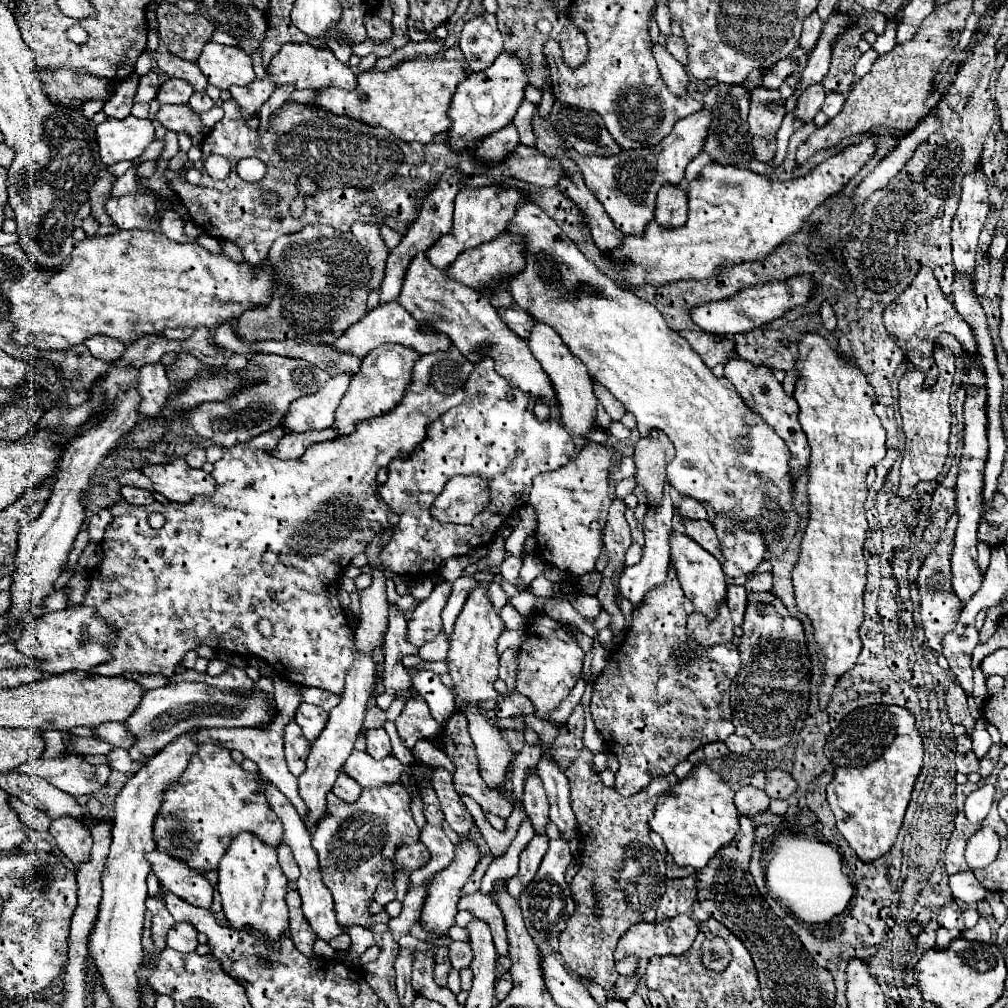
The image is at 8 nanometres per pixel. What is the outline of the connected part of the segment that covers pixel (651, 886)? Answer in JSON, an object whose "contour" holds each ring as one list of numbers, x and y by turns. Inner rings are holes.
{"contour":[[583,747,579,751,579,757,565,769,565,775,571,783,571,805,577,815,579,823,579,839,583,845,581,851,581,867,577,875,571,881,573,899,577,901,577,909,571,915,567,929,559,937,559,953,563,957,563,963,575,971,579,977,589,977,597,981,603,989,609,989,615,985,619,973,615,969,613,961,613,949,617,941,635,925,641,921,655,921,655,911,659,905,659,899,665,891,665,861,663,855,653,847,649,839,649,817,655,811,657,795,649,795,645,789,637,795,623,797,615,791,615,787,605,787,599,773,593,769,591,751]]}

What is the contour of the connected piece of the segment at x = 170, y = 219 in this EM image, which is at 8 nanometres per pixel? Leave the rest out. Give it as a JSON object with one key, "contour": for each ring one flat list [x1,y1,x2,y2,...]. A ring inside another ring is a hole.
{"contour":[[169,209,169,211,163,213,163,217,161,217,161,229,173,241,181,241,181,243,195,241,195,239,187,237,187,233,185,233,185,219,177,211]]}

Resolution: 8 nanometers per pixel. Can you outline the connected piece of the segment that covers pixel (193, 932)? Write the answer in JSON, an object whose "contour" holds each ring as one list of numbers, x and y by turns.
{"contour":[[177,923,167,933,165,943,167,943,167,947,171,947,179,953,195,951,195,947,197,947,197,929,189,923]]}

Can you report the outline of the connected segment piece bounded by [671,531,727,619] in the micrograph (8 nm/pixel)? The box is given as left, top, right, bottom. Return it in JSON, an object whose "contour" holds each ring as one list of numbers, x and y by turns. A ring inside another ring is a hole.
{"contour":[[673,531,671,533,671,565,677,573,677,579,685,595,693,601,695,611,707,615,709,619,715,619,715,607,719,601,725,599,725,589,727,589,727,581,719,561,709,551,703,551,703,547,699,547,699,543,695,543,691,537,679,531]]}

